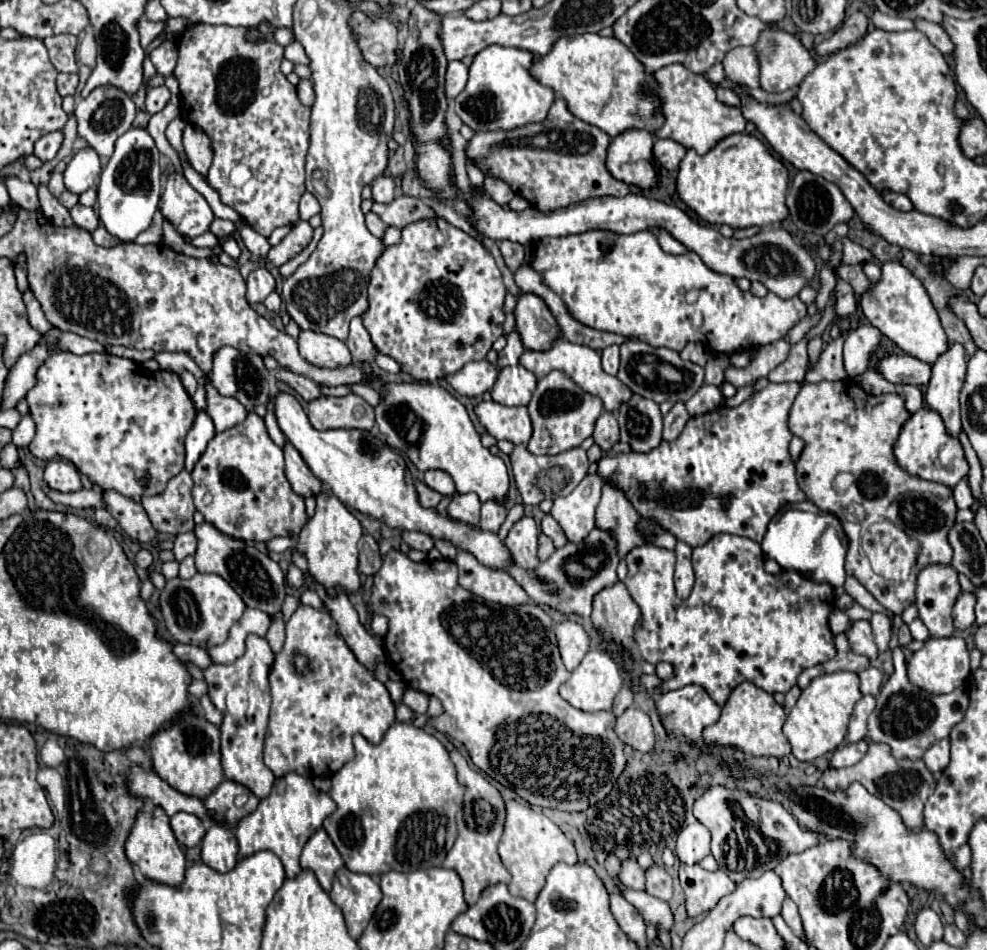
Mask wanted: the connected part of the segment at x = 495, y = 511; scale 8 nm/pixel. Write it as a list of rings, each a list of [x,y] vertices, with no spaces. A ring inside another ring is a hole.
[[[485,502],[481,506],[481,522],[479,522],[479,530],[485,532],[497,532],[499,526],[505,522],[507,518],[507,508],[497,504],[497,502]]]

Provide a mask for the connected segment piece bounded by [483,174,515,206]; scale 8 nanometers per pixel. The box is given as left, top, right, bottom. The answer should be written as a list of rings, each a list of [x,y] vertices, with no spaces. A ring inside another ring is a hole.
[[[485,174],[483,188],[485,188],[485,192],[487,192],[497,204],[501,204],[501,206],[507,204],[507,202],[515,196],[515,192],[511,190],[511,186],[509,186],[505,180],[495,178],[495,176],[491,176],[491,174]]]

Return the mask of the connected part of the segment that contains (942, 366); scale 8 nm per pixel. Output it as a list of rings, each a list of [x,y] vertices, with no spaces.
[[[949,342],[947,350],[933,364],[933,376],[925,394],[927,404],[941,414],[949,434],[957,436],[961,430],[959,420],[959,390],[965,380],[967,358],[959,342]]]

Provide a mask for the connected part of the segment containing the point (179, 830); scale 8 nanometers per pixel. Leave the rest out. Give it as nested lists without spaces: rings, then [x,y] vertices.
[[[177,812],[171,818],[171,828],[175,832],[175,838],[177,838],[179,846],[183,846],[183,848],[197,846],[205,836],[203,822],[197,816],[187,814],[187,812]]]

